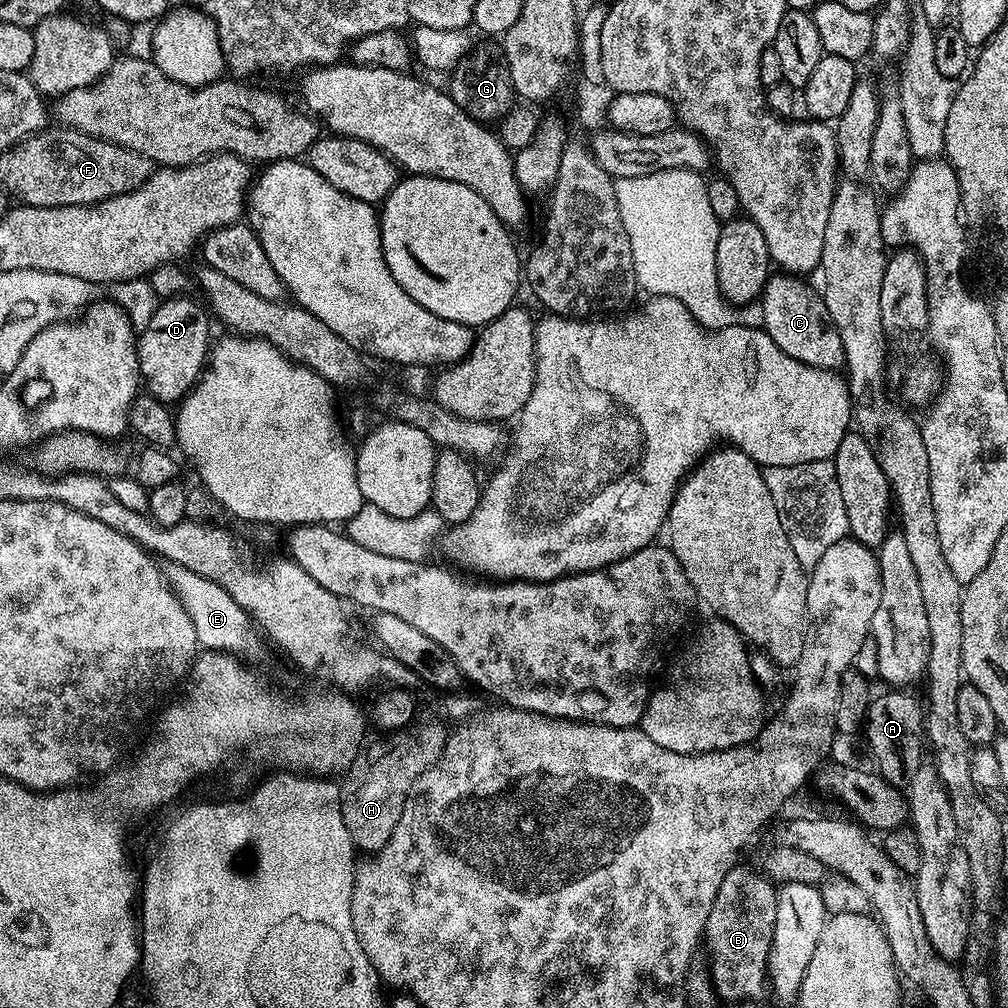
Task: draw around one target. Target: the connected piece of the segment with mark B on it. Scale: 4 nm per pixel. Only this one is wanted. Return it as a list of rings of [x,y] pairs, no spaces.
[[[734,867],[722,882],[702,937],[703,943],[708,943],[710,984],[722,999],[756,1000],[766,992],[776,894],[773,882],[756,868]]]

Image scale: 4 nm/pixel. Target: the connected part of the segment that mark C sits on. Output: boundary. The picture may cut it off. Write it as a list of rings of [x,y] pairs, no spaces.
[[[769,275],[758,297],[765,319],[765,334],[774,338],[774,346],[778,346],[778,350],[790,358],[798,358],[800,362],[819,368],[839,369],[844,362],[842,338],[838,334],[838,326],[834,326],[834,318],[830,318],[830,310],[826,310],[823,295],[817,289],[815,292],[804,281],[807,279],[799,275],[779,275]]]

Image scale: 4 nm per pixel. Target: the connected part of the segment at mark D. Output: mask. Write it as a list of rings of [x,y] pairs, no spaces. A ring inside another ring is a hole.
[[[168,298],[157,303],[154,318],[138,336],[143,387],[147,395],[165,402],[178,402],[192,391],[210,355],[209,313],[203,303],[184,299],[188,298]]]

